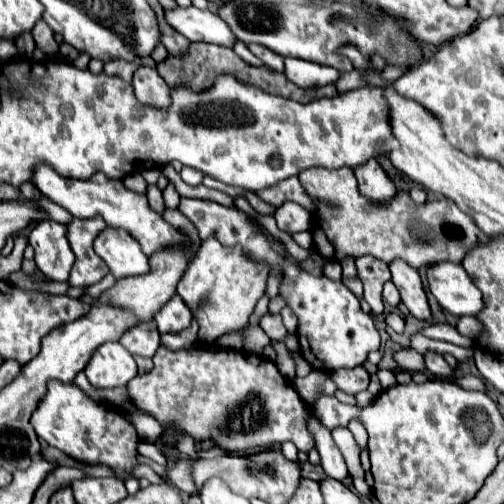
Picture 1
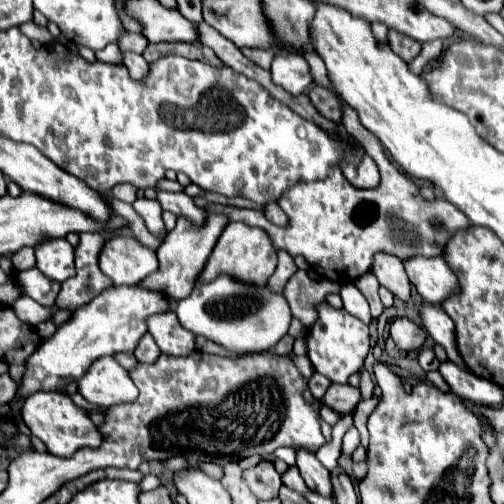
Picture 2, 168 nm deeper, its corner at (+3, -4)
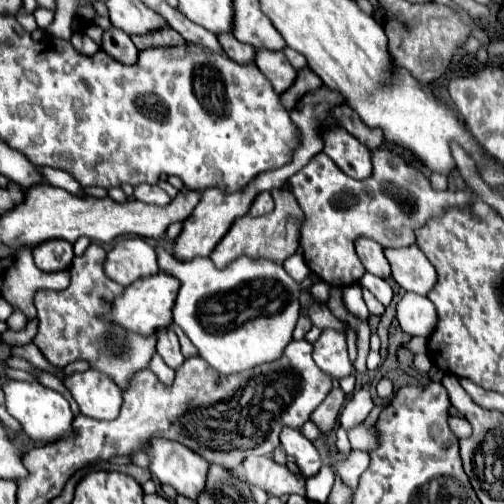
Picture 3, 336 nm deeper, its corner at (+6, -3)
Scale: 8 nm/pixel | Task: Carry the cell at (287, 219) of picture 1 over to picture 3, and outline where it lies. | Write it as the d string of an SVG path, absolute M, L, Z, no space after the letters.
M260 193L256 199L254 199L254 203L252 203L252 209L250 209L250 215L252 217L260 217L260 215L266 215L266 213L270 213L270 211L274 211L274 199L272 199L272 195L270 193Z

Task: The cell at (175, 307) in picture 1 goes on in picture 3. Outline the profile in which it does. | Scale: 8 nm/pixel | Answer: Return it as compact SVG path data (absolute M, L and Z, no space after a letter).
M162 327L162 329L156 331L156 351L166 361L166 365L172 367L172 369L180 367L182 361L184 361L182 353L180 353L178 337L170 327Z

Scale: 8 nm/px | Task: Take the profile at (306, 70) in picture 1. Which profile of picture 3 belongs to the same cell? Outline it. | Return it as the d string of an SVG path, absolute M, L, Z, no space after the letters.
M256 49L256 67L266 75L266 79L272 83L274 91L284 93L294 85L298 71L290 65L286 55L282 51L270 51L270 49Z

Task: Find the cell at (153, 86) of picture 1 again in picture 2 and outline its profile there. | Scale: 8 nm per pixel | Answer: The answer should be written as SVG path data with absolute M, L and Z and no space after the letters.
M123 52L123 66L127 66L133 80L145 78L145 74L149 70L149 64L145 62L145 58L135 52Z

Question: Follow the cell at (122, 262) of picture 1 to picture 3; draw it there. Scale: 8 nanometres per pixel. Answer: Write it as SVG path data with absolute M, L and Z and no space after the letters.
M128 237L118 241L116 247L108 251L104 271L112 281L126 287L140 277L156 275L160 269L154 247L142 237Z

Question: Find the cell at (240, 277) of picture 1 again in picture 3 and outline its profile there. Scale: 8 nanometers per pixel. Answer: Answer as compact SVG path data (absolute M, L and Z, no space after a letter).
M274 189L272 191L276 209L270 215L264 217L238 217L230 231L222 237L222 241L212 251L210 259L214 259L216 267L226 267L234 259L246 255L250 259L268 259L274 263L284 263L296 249L298 249L298 227L302 221L302 211L294 199L294 195L286 189Z

